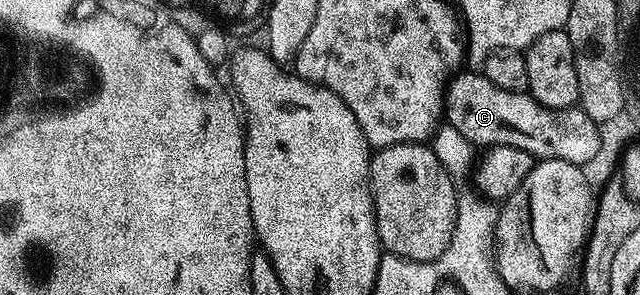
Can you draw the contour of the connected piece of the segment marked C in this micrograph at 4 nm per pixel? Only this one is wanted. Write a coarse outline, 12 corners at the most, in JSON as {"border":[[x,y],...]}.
{"border":[[463,70],[445,120],[470,144],[583,165],[601,146],[579,106],[546,108]]}

